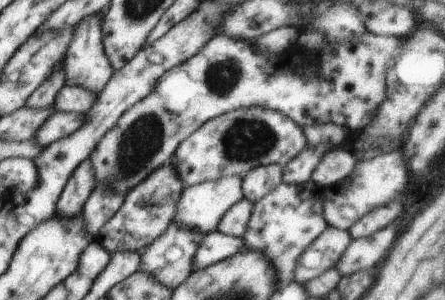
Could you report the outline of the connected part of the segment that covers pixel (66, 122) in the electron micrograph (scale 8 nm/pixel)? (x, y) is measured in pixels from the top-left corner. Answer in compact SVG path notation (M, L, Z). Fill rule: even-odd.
M52 113L52 117L48 117L44 121L44 125L34 133L31 140L36 141L40 147L46 147L52 142L68 137L74 131L78 131L84 125L84 121L86 121L86 117L81 113Z

